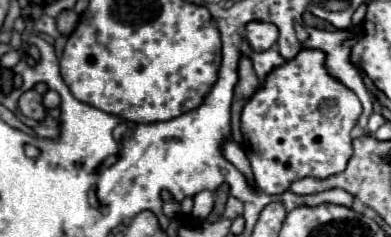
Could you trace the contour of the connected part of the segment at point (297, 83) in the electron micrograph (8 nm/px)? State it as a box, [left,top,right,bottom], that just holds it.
[242,46,360,194]

